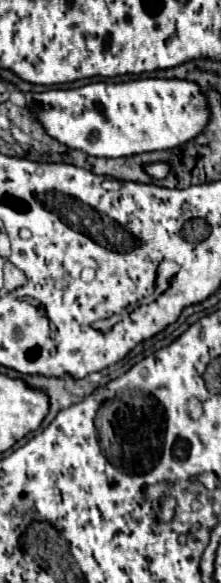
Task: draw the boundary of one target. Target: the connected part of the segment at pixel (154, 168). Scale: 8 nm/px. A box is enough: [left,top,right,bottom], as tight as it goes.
[144,162,168,178]

